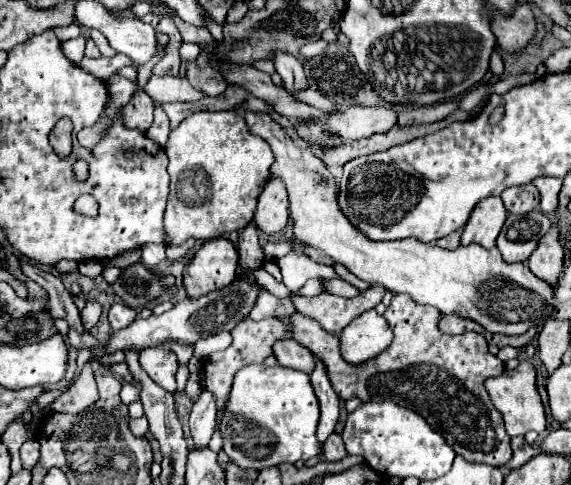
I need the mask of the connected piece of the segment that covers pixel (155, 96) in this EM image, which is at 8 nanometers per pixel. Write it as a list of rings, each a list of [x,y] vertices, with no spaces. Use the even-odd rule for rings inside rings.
[[[152,75],[144,87],[144,91],[152,97],[154,103],[170,103],[170,101],[200,101],[206,93],[192,89],[182,77],[156,77]]]

